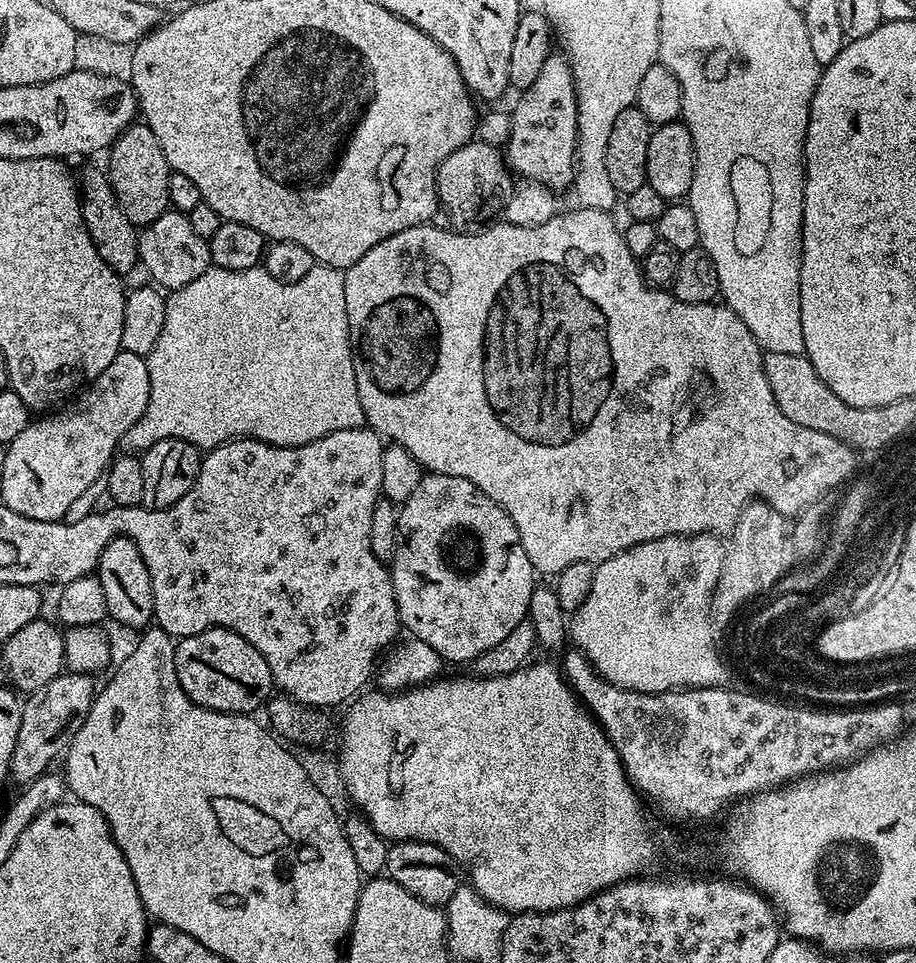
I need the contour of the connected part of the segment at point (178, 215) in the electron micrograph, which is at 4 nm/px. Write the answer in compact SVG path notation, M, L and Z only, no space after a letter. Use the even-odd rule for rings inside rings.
M169 210L163 212L154 222L143 225L138 232L140 238L139 263L153 276L161 289L171 290L186 286L186 282L194 282L198 274L202 274L212 264L207 240L198 238L192 229L187 215L183 212Z

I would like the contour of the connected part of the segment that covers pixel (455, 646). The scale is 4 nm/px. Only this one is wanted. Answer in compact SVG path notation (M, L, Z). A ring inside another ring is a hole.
M428 472L418 482L414 494L410 494L410 498L406 498L404 503L399 505L398 511L400 513L398 518L398 546L394 558L390 561L390 571L400 623L407 631L408 628L412 631L411 635L415 639L432 647L440 656L441 661L467 660L467 662L473 662L491 648L496 648L510 634L514 626L525 620L528 615L531 594L533 589L537 587L538 581L536 579L538 576L533 569L530 558L526 558L526 550L522 546L518 530L514 526L510 514L506 514L506 510L499 508L485 492L478 490L478 486L474 486L474 482L450 474Z

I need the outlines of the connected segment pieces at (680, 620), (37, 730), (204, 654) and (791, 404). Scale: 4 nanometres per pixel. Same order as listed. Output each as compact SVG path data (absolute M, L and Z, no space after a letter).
M716 534L667 536L627 548L595 565L594 586L586 602L570 616L570 640L588 658L597 676L632 692L674 692L677 688L714 688L725 683L724 664L708 630L708 588L724 564L724 546Z
M69 671L52 679L46 686L42 686L37 692L31 693L23 701L20 709L20 725L18 726L18 742L14 742L14 754L8 763L11 783L19 786L27 786L38 777L45 775L52 763L63 757L73 734L80 729L86 714L90 710L93 700L96 699L97 685L92 685L93 677L88 674Z
M207 628L193 636L179 637L174 662L182 690L200 708L252 714L255 708L263 709L274 692L266 658L262 658L262 654L258 654L258 650L254 650L246 638L228 628Z
M764 352L764 370L774 402L778 402L778 410L782 410L790 422L798 422L798 426L806 426L806 430L818 430L818 434L830 434L830 438L840 434L840 412L852 412L852 406L842 402L842 398L818 378L818 370L814 370L807 356Z

